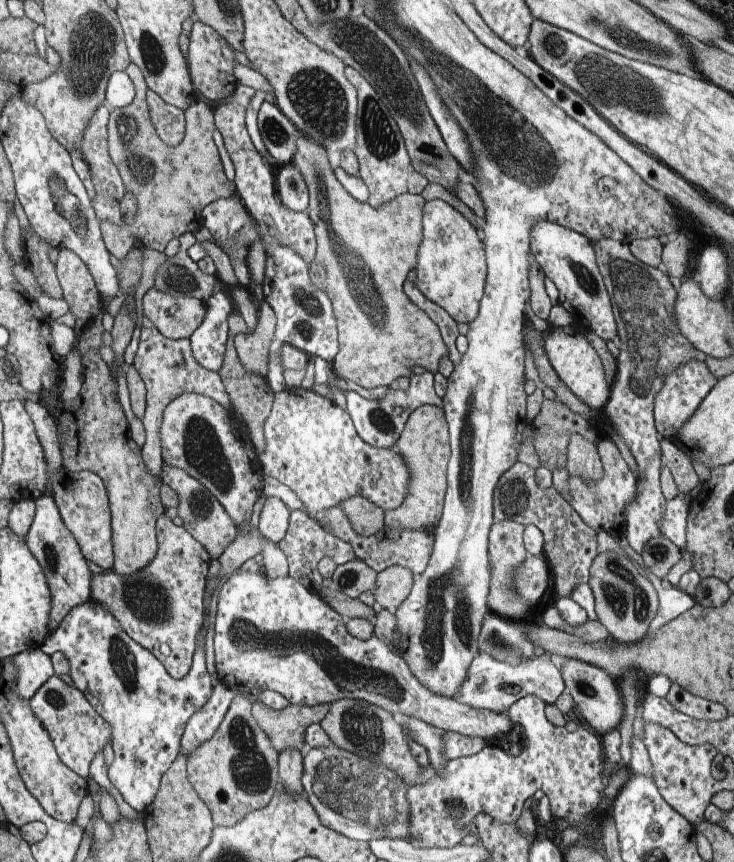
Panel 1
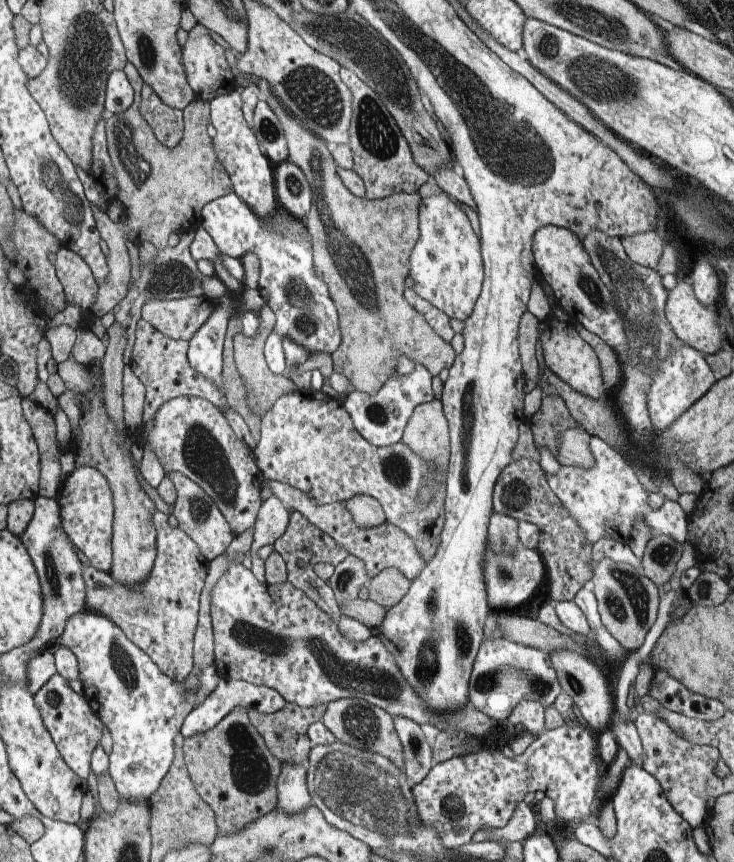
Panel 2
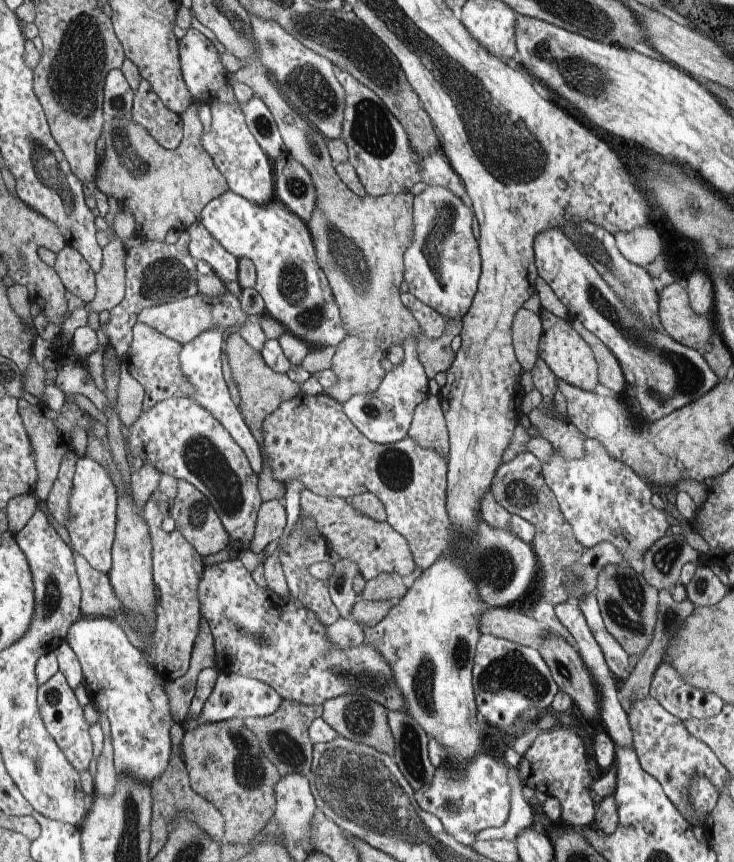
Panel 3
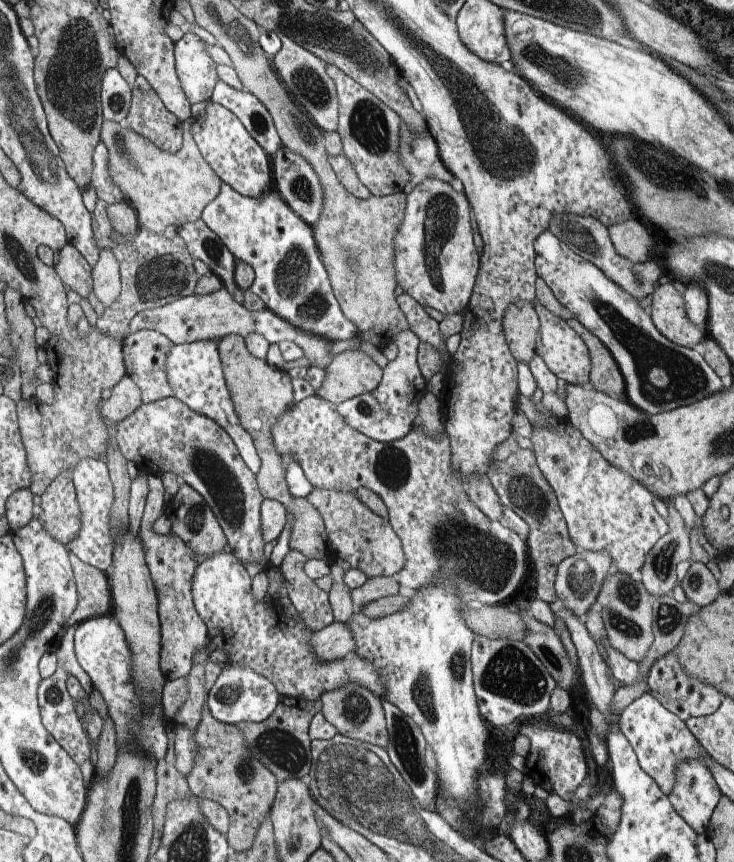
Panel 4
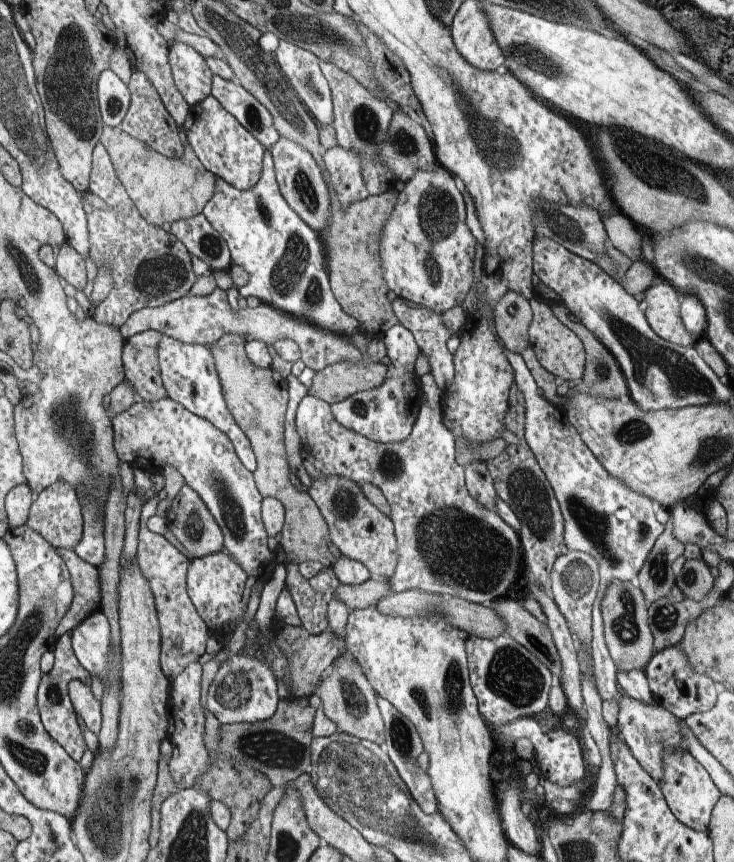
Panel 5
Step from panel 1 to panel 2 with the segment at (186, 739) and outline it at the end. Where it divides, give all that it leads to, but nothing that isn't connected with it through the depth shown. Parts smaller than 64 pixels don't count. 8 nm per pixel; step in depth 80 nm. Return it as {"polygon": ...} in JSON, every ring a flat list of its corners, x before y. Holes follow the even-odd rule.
{"polygon":[[221,680,218,682,216,689,200,704,197,706,193,713,185,719,184,725,181,727,181,733,184,739,196,734,204,734,208,730,212,730,222,718,225,718,238,706,244,708,248,712,256,709,260,714,274,714,281,710,286,705,286,700,272,688,261,685,256,686,253,683,245,682,242,680]]}

